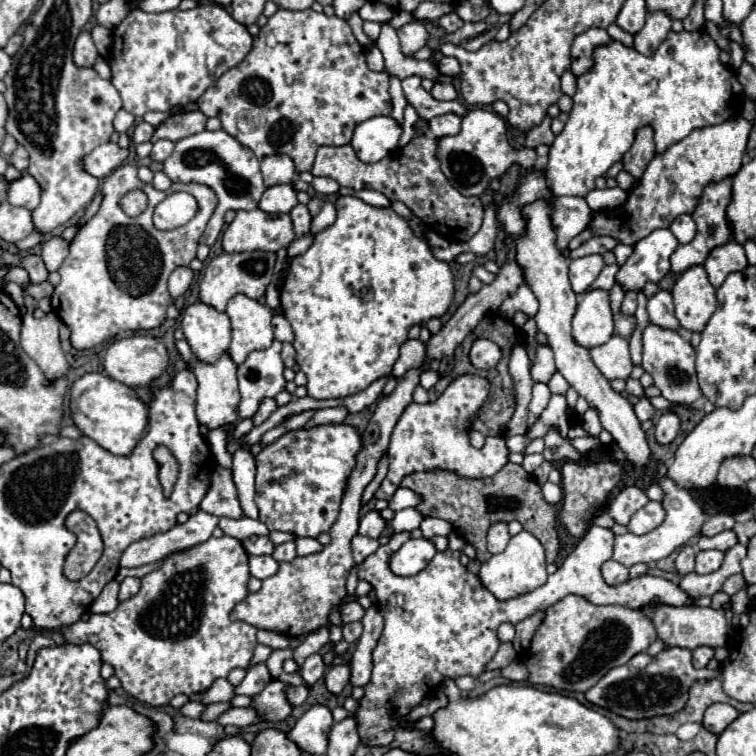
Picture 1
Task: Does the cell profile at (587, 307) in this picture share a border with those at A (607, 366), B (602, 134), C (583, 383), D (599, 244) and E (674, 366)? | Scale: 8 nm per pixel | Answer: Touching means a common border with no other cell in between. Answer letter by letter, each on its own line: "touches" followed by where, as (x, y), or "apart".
A: touches (601, 344)
B: apart
C: touches (572, 333)
D: apart
E: apart

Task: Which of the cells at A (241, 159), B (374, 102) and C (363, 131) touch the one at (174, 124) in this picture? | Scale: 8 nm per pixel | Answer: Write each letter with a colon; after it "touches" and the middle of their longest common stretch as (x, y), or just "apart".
A: touches (189, 134)
B: touches (203, 113)
C: apart

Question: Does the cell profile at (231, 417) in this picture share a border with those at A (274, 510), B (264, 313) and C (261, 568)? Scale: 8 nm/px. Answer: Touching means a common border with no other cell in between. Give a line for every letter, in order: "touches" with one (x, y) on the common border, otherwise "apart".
A: apart
B: touches (231, 359)
C: apart

